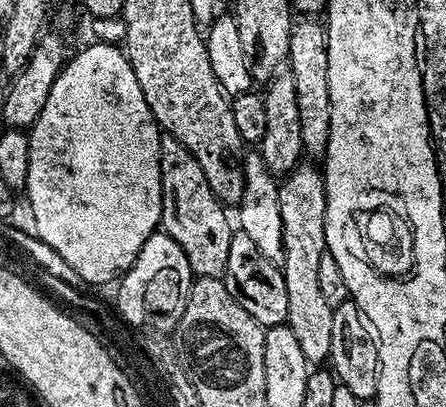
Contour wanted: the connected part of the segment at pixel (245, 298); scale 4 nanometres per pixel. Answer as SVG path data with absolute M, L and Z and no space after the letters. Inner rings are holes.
M240 230L234 231L231 246L227 246L227 266L224 282L231 298L255 318L265 328L274 328L285 323L287 318L287 282L283 278L280 267L263 258L263 250L258 250L248 234Z

